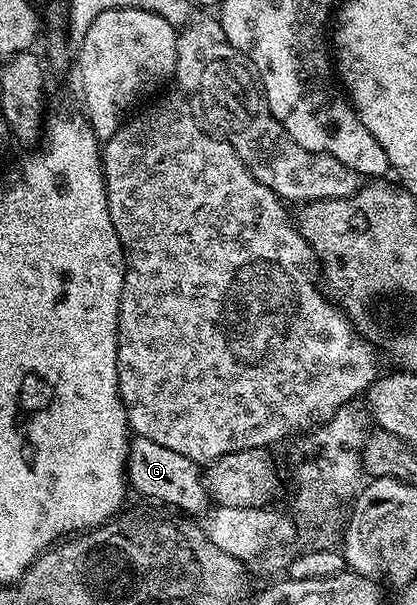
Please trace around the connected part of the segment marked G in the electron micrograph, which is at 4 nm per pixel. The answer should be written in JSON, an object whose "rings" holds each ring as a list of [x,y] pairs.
{"rings":[[[143,436],[131,438],[129,459],[127,461],[127,482],[142,495],[172,505],[186,513],[187,516],[205,514],[210,507],[209,493],[206,489],[203,472],[197,462],[180,455],[179,452],[169,451],[158,443]]]}

